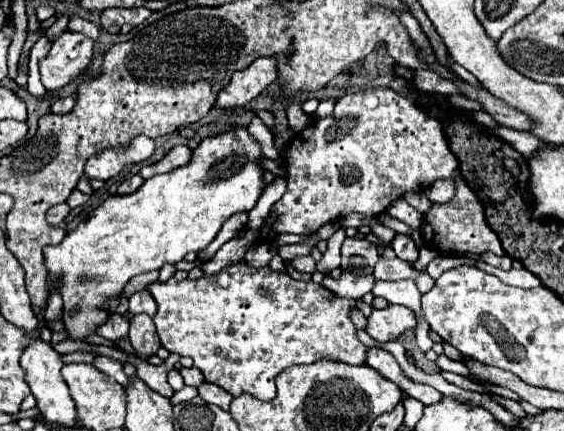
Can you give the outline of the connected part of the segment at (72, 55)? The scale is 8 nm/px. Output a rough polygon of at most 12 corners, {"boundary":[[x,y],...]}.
{"boundary":[[66,30],[40,62],[42,84],[58,90],[90,62],[94,40]]}

